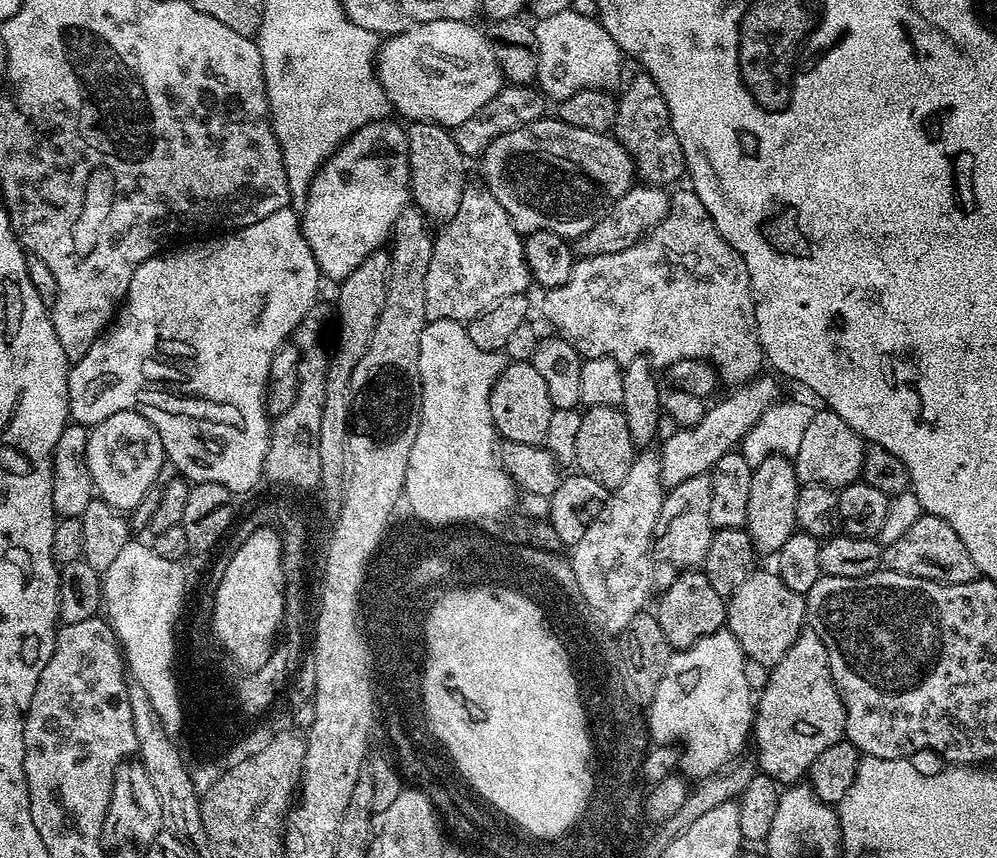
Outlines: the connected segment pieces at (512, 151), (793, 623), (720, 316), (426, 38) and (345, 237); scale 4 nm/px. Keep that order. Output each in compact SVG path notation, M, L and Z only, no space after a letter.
M559 118L548 119L535 120L526 126L518 126L518 130L510 130L510 134L502 134L502 138L494 138L478 160L480 172L484 175L482 184L489 194L498 198L498 206L510 214L521 234L550 230L565 238L575 238L586 234L600 215L633 187L632 156L611 135L582 130Z
M753 570L746 582L742 582L742 586L738 586L738 590L734 590L734 594L727 597L726 627L730 634L734 634L734 638L738 638L738 646L742 646L745 657L754 659L771 670L783 658L786 650L790 650L801 639L800 631L805 631L804 597L801 593L790 590L790 586L786 586L786 582L782 582L782 578L775 571L760 571Z
M685 190L685 192L672 192L668 206L668 216L657 228L653 228L648 235L642 237L634 246L622 250L618 254L602 254L601 256L585 256L577 259L572 268L570 278L560 288L550 288L544 295L544 316L553 324L555 331L574 350L579 352L581 357L591 358L593 356L609 356L621 362L634 359L635 356L646 356L653 365L667 366L674 362L683 360L707 360L716 369L719 379L728 383L728 386L739 386L755 380L761 375L765 367L766 357L764 347L760 345L758 330L756 329L756 315L754 314L754 302L752 301L752 291L750 290L750 274L746 270L746 262L734 251L722 238L722 234L714 226L714 222L708 217L706 206L698 199L695 192Z
M443 20L442 22L426 22L426 26L414 26L414 30L406 30L402 34L398 34L397 36L387 37L387 39L385 39L383 43L379 45L378 51L376 53L376 76L380 79L380 85L382 86L382 90L386 94L389 105L391 105L393 109L397 108L397 110L405 116L405 121L423 122L426 124L440 124L443 128L447 128L449 130L457 128L459 124L461 124L462 122L466 122L466 118L470 118L472 115L478 114L478 110L482 110L482 106L486 106L486 102L490 102L490 98L494 98L494 94L498 94L500 92L500 89L505 87L506 81L504 79L504 75L500 73L500 67L498 66L498 62L494 58L492 41L488 39L487 35L485 35L485 33L481 31L481 29L479 32L479 30L476 29L474 25L475 23L466 20Z
M381 118L371 124L364 124L357 132L349 136L327 160L324 165L317 170L315 178L310 182L310 190L308 197L304 203L302 211L299 213L300 229L306 238L306 242L310 246L310 250L314 254L314 262L320 267L321 277L325 281L333 280L339 282L345 280L350 274L354 274L354 270L358 270L358 266L362 266L362 262L371 252L379 252L385 247L386 241L392 235L392 227L398 218L398 214L402 214L404 207L410 203L410 169L408 168L408 134L403 127L399 128L396 124L391 124L388 118Z

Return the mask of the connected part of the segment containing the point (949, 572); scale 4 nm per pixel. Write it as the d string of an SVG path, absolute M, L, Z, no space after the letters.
M922 514L898 542L887 545L882 552L882 564L889 572L926 578L939 584L961 584L977 579L976 563L970 558L970 550L962 546L962 538L950 530L942 518Z

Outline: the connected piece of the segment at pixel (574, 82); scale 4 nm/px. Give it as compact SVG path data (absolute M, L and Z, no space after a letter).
M569 10L539 21L535 30L540 55L536 80L545 97L552 99L553 96L553 101L559 102L570 98L570 94L578 94L578 90L608 90L613 87L611 84L621 83L620 47L600 25L599 19L582 18L582 14Z

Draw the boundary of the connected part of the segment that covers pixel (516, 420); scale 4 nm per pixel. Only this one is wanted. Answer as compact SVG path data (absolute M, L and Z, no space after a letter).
M524 362L512 364L501 372L499 369L495 379L494 386L490 390L490 418L497 433L504 440L515 444L525 444L531 448L543 445L553 407L542 374L534 370L531 362Z

